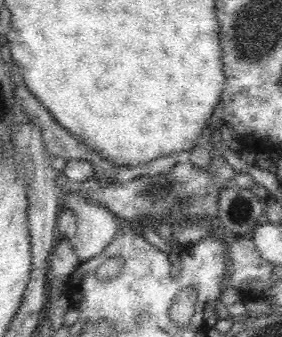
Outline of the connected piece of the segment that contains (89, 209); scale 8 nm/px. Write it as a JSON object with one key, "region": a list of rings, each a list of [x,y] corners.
{"region":[[[76,192],[63,199],[65,208],[71,209],[77,219],[76,233],[70,238],[70,243],[80,262],[87,262],[109,246],[121,220],[104,207],[89,203]]]}

